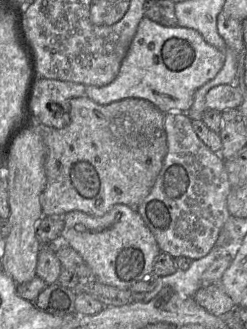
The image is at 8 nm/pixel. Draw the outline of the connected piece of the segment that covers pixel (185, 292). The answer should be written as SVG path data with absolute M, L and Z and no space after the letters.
M216 245L204 257L192 261L187 270L177 269L169 276L158 277L155 288L145 294L143 302L150 302L162 289L170 287L174 289L181 298L193 298L201 287L201 278L205 270L217 257L218 246Z

